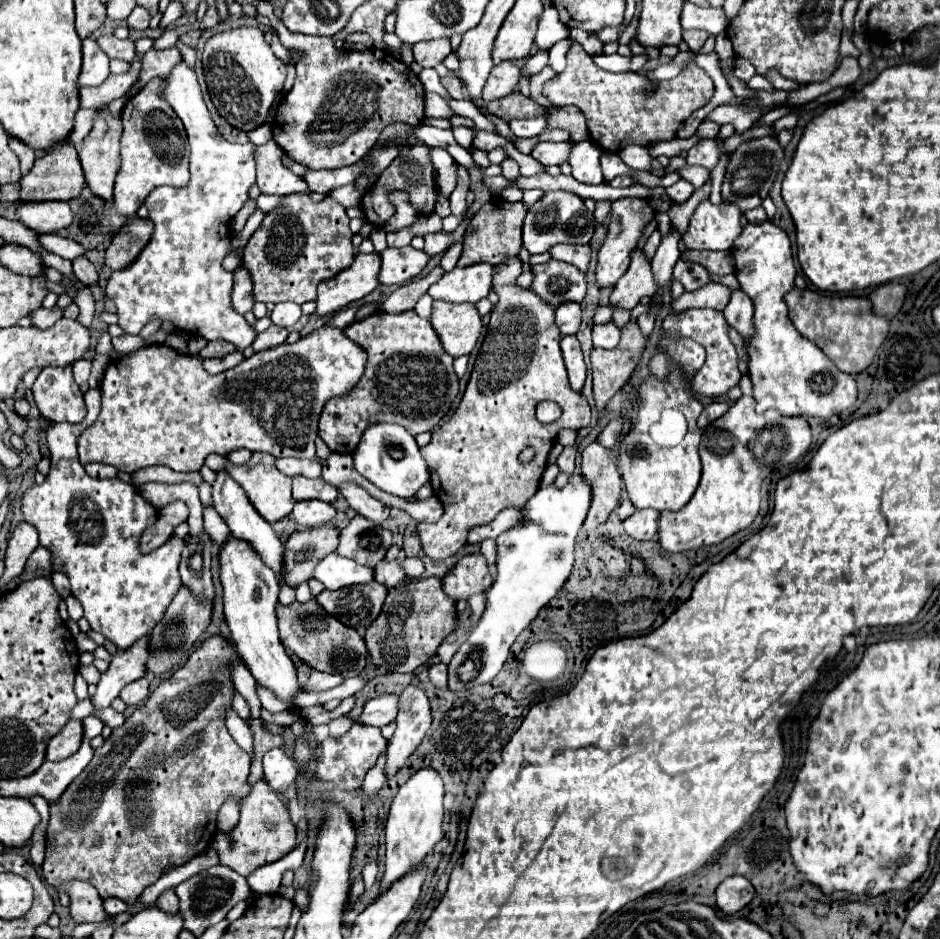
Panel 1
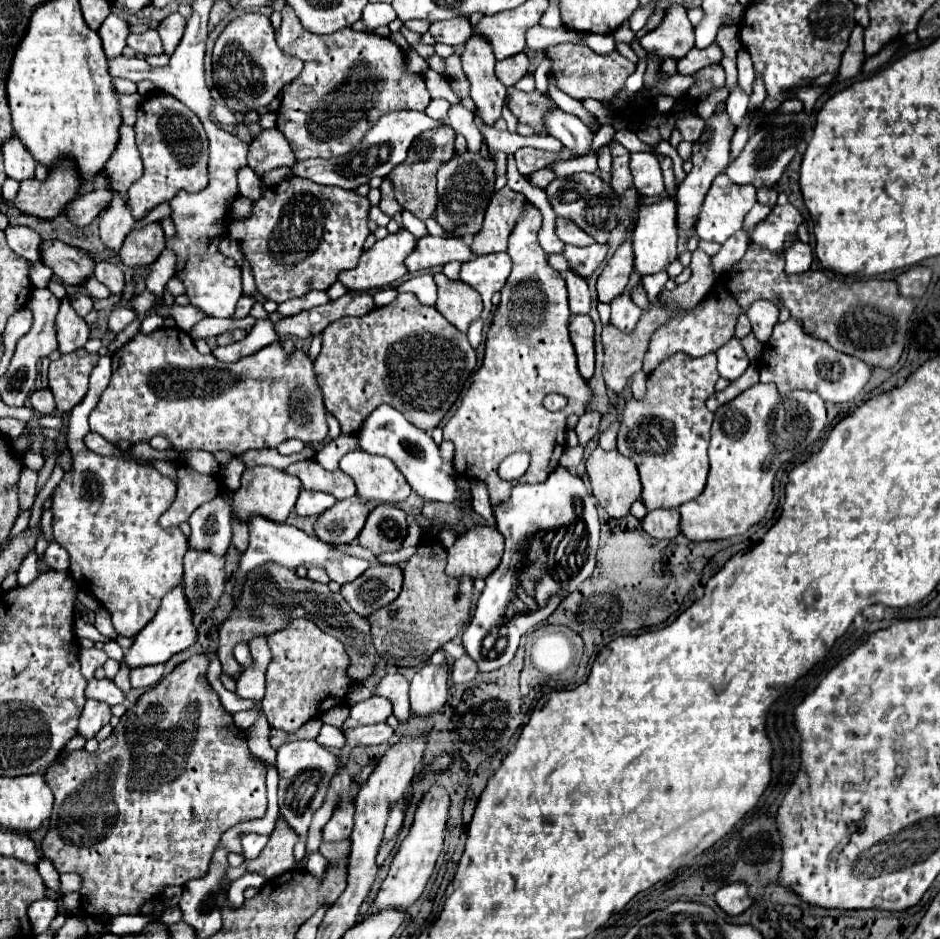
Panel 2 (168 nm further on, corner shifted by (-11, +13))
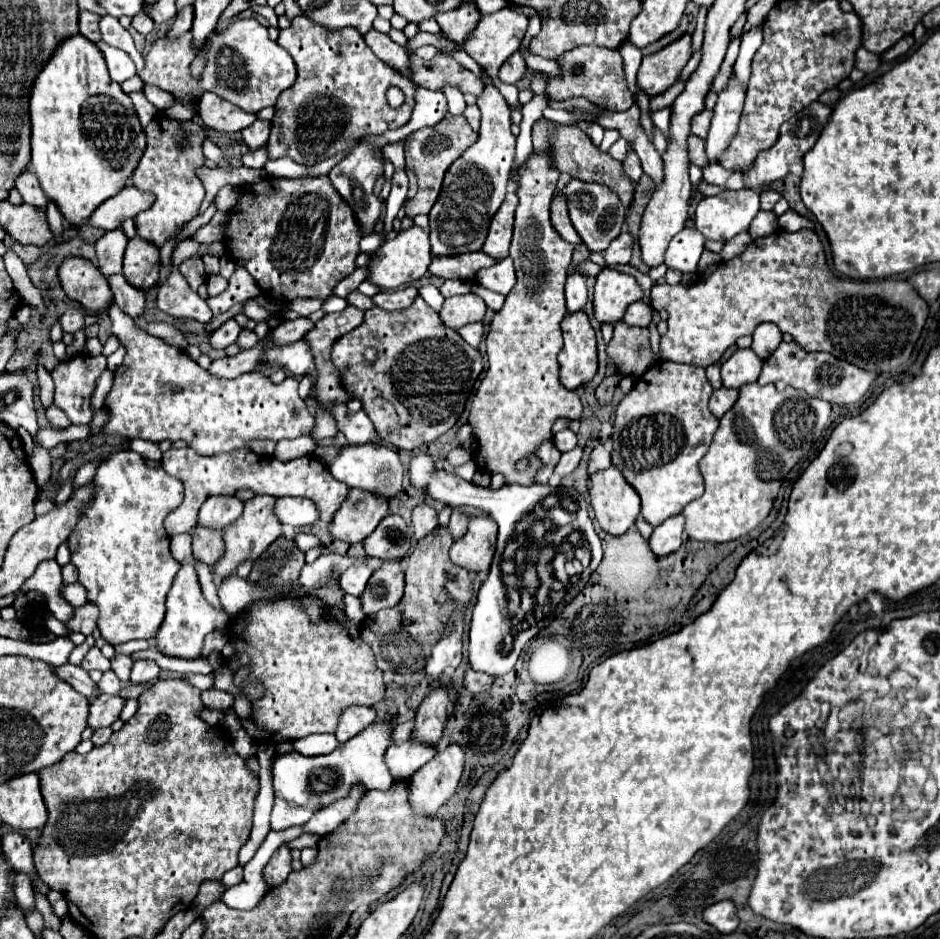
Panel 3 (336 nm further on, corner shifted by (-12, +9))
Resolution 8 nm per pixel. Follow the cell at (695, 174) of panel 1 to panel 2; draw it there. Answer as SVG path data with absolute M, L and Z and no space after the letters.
M721 173L715 177L711 189L703 199L703 205L695 223L695 233L703 241L725 243L733 233L737 233L743 227L743 219L755 203L757 203L757 189L753 185L737 185L725 173Z

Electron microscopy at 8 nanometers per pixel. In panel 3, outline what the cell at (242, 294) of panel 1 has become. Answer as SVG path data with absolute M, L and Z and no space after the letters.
M228 319L222 327L218 327L218 329L212 333L210 343L212 343L212 347L216 347L216 349L226 349L228 345L232 345L232 343L236 341L238 333L240 333L240 325L236 323L236 319Z

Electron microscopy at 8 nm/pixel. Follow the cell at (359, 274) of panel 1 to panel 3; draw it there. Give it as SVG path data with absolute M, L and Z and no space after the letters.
M414 225L408 231L400 231L394 239L388 239L380 249L374 251L374 255L370 259L370 265L368 265L368 269L370 269L368 281L378 285L384 291L396 289L400 285L410 285L426 273L426 269L430 265L430 259L432 259L432 253L430 253L428 231Z

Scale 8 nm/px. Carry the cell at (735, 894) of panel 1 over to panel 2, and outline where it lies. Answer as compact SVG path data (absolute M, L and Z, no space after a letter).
M731 883L721 887L715 893L715 903L731 917L741 915L749 905L751 905L751 897L747 895L747 887L743 883Z

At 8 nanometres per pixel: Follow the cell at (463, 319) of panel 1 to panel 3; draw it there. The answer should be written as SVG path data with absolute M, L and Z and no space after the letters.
M468 293L468 295L448 297L440 311L440 319L450 329L460 329L468 323L482 321L484 313L486 313L486 303L478 295Z

